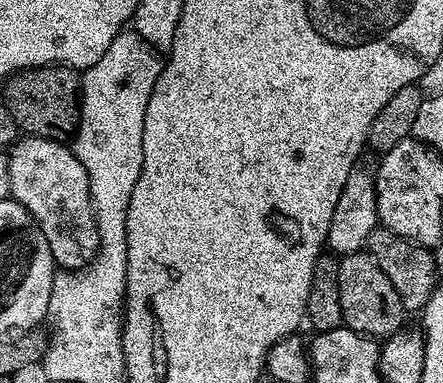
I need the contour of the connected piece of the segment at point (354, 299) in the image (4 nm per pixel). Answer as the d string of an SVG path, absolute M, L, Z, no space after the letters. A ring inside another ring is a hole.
M344 253L339 263L339 302L343 312L343 325L360 333L362 337L386 339L392 337L398 329L404 328L405 310L397 295L397 287L389 283L389 275L377 267L370 253Z

